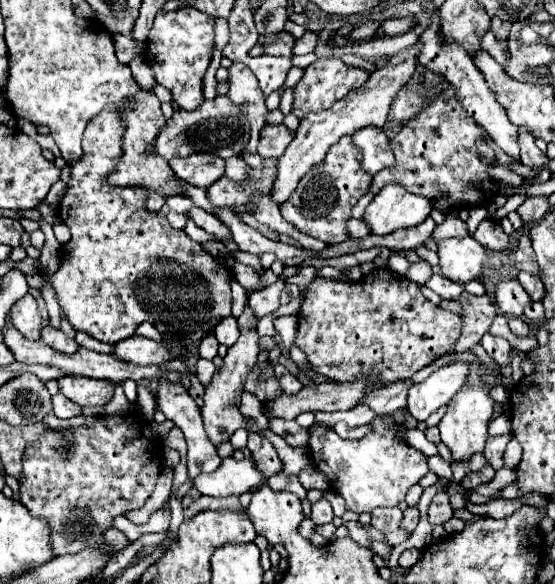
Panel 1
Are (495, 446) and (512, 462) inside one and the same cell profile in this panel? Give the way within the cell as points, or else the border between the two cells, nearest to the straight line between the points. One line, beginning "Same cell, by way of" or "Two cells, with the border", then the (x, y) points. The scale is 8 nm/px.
Two cells, with the border (503, 466), (503, 453), (505, 452), (505, 449), (507, 448), (507, 445), (511, 441), (513, 436)

